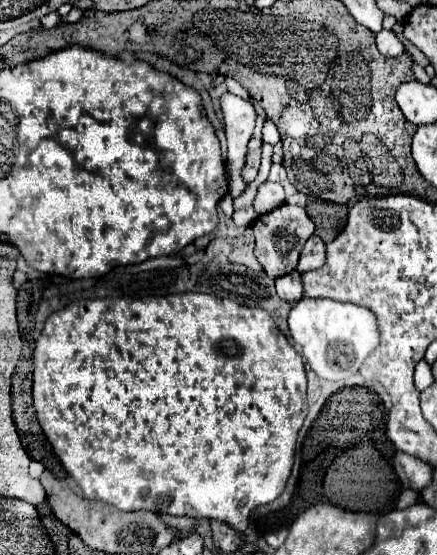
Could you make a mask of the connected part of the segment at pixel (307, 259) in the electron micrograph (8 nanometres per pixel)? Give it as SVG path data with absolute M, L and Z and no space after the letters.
M313 235L303 247L297 271L305 273L311 269L319 269L323 263L325 263L325 243L317 235Z

